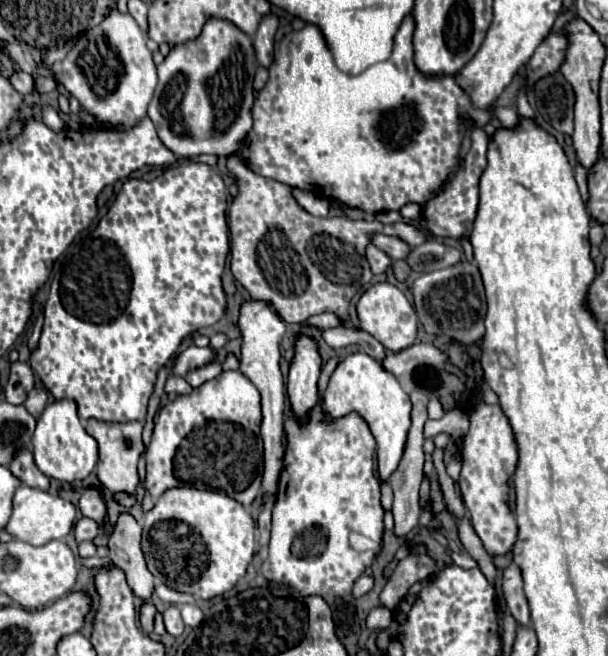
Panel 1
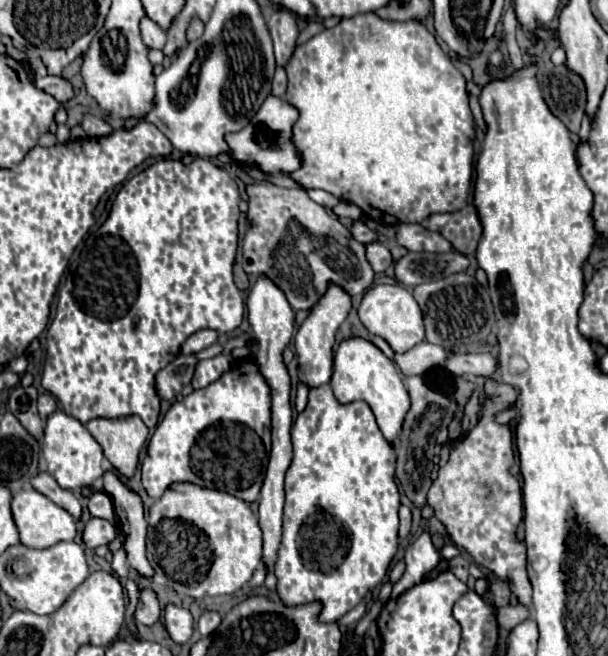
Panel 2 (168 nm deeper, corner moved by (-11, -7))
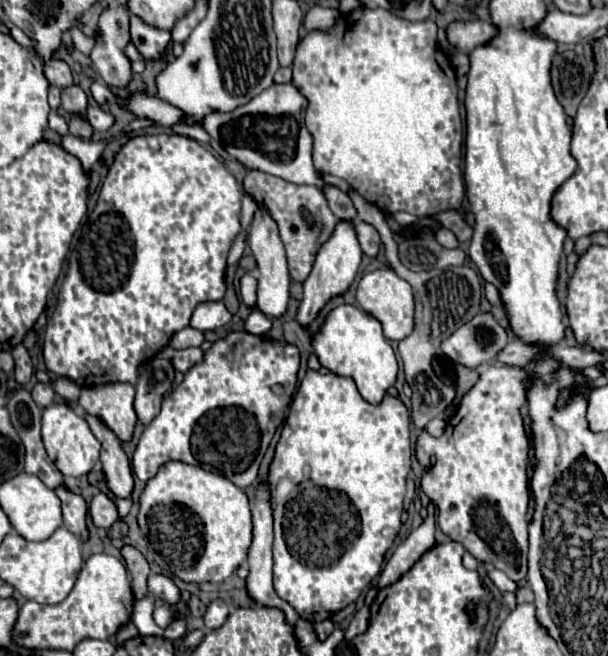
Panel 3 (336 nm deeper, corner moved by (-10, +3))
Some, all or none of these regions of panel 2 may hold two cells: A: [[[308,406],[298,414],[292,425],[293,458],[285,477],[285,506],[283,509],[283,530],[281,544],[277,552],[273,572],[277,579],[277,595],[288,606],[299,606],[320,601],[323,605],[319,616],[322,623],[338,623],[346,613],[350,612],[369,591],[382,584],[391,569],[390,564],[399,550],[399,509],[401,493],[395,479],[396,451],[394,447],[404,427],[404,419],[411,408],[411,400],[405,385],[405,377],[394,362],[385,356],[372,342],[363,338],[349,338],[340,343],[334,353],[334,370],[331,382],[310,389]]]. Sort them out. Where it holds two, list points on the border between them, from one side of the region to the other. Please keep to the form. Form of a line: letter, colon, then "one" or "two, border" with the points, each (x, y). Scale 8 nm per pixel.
A: two, border (329, 382), (333, 395), (341, 403), (360, 400), (369, 407), (382, 435), (393, 447)

